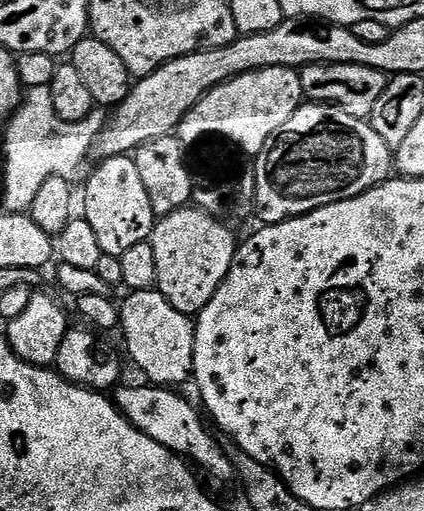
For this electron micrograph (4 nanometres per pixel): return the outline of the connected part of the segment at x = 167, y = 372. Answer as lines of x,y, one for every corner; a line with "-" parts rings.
158,290
128,291
123,304
118,305
119,323
123,328
122,347
125,356
144,372
155,386
179,386
192,379
195,326
192,317
181,314

